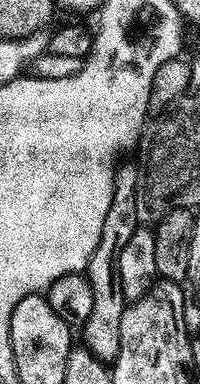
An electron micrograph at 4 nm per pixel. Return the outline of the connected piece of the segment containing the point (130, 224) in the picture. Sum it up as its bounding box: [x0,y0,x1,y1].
[81,163,140,361]

